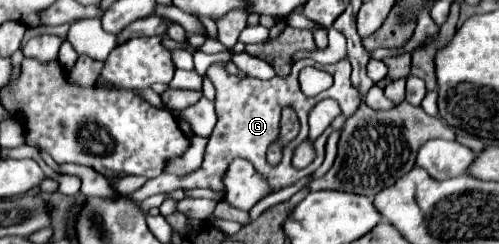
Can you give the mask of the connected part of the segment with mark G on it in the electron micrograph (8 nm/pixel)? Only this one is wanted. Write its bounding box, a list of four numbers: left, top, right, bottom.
[60,58,360,202]

